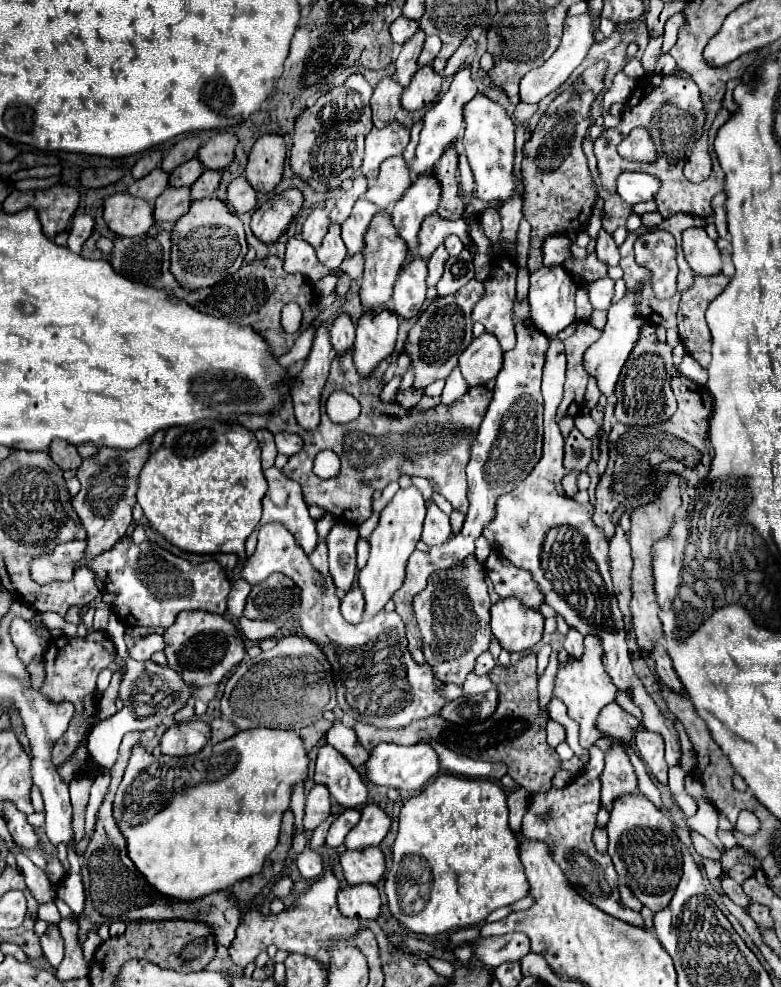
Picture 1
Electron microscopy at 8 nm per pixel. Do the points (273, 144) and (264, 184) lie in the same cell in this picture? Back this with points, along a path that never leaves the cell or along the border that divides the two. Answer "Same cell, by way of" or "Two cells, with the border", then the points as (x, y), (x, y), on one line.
Same cell, by way of (270, 175)

